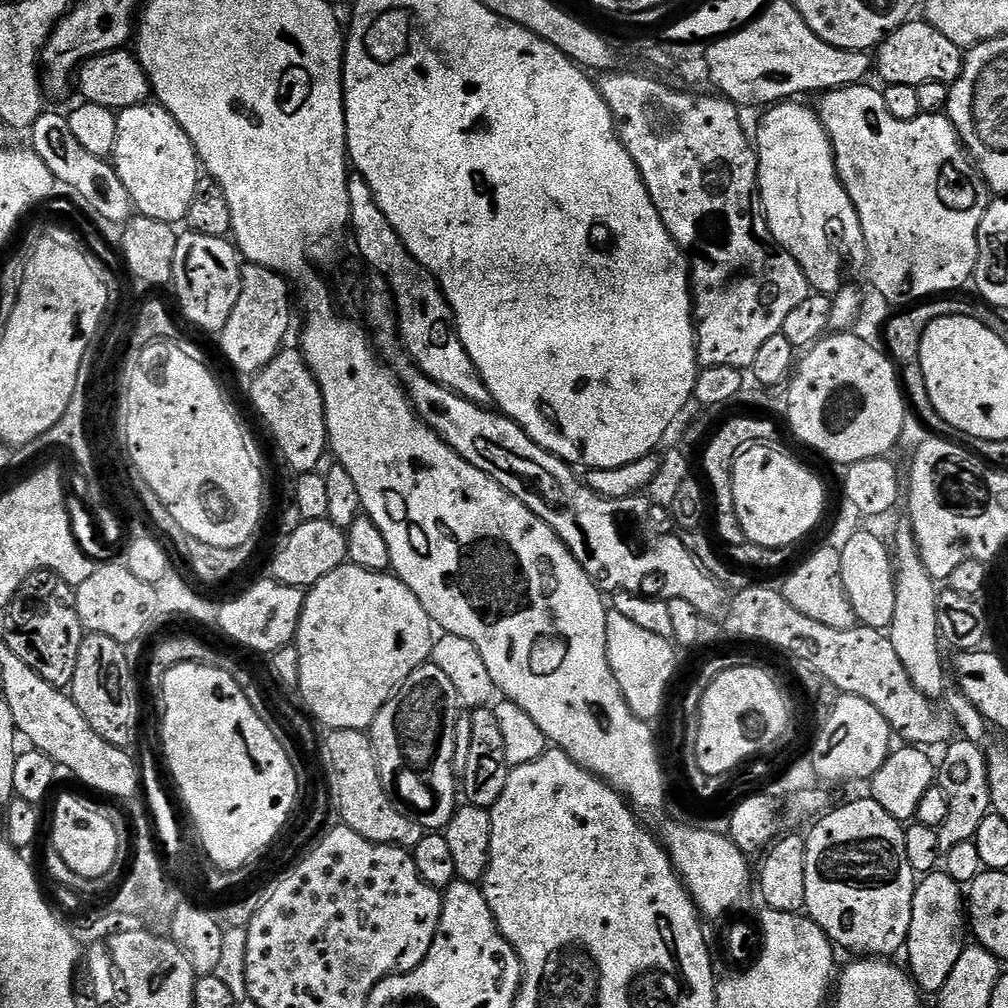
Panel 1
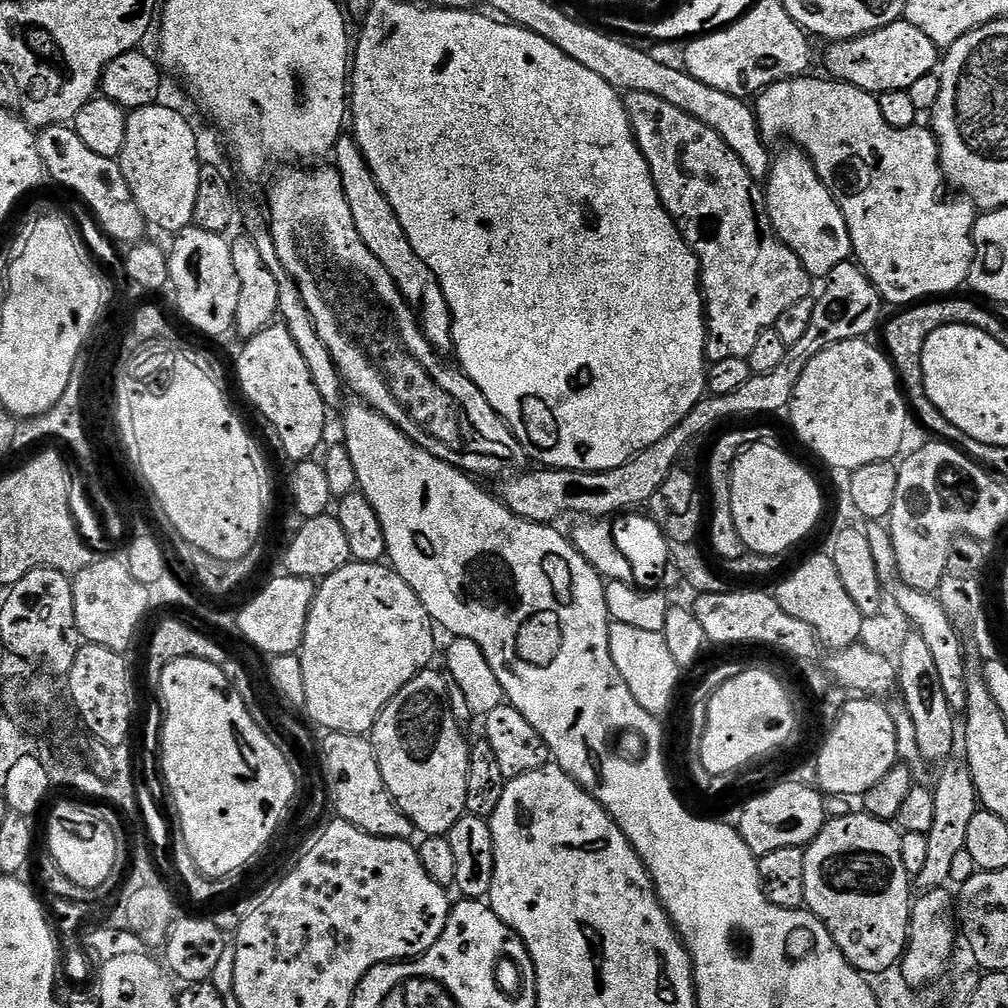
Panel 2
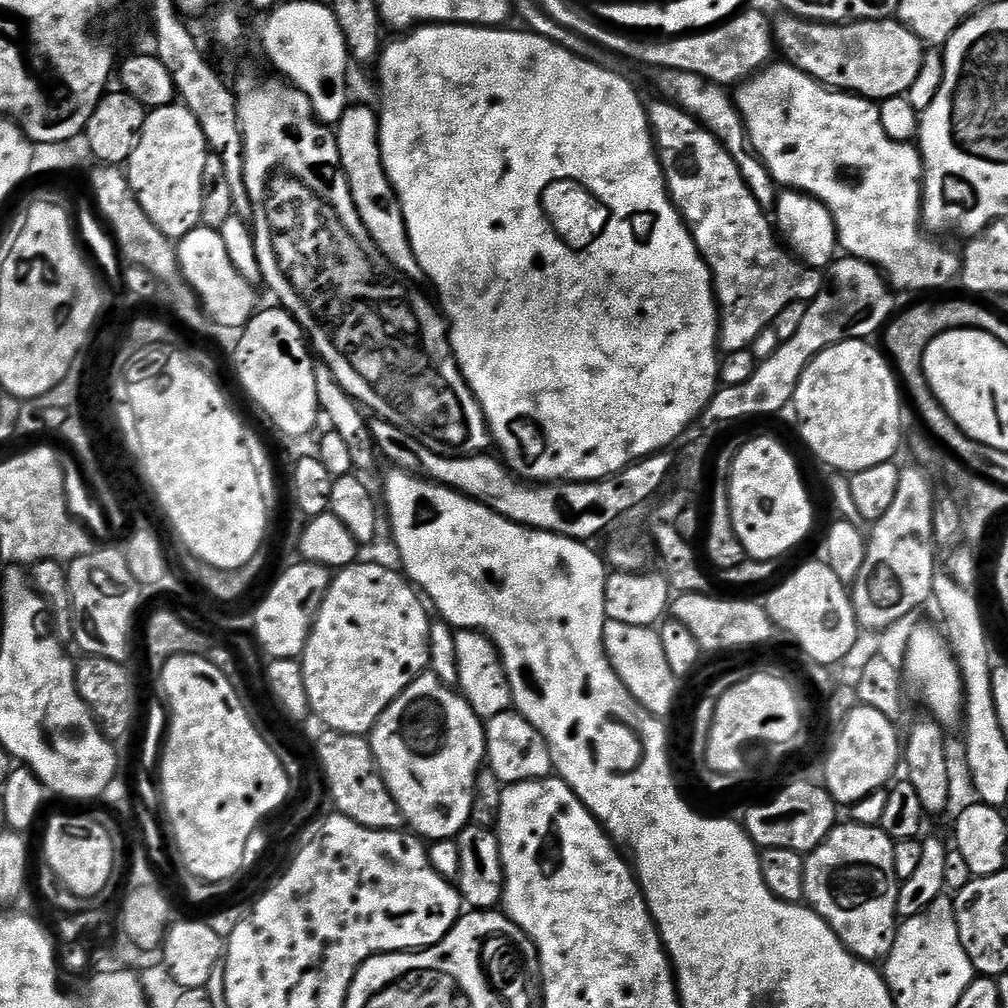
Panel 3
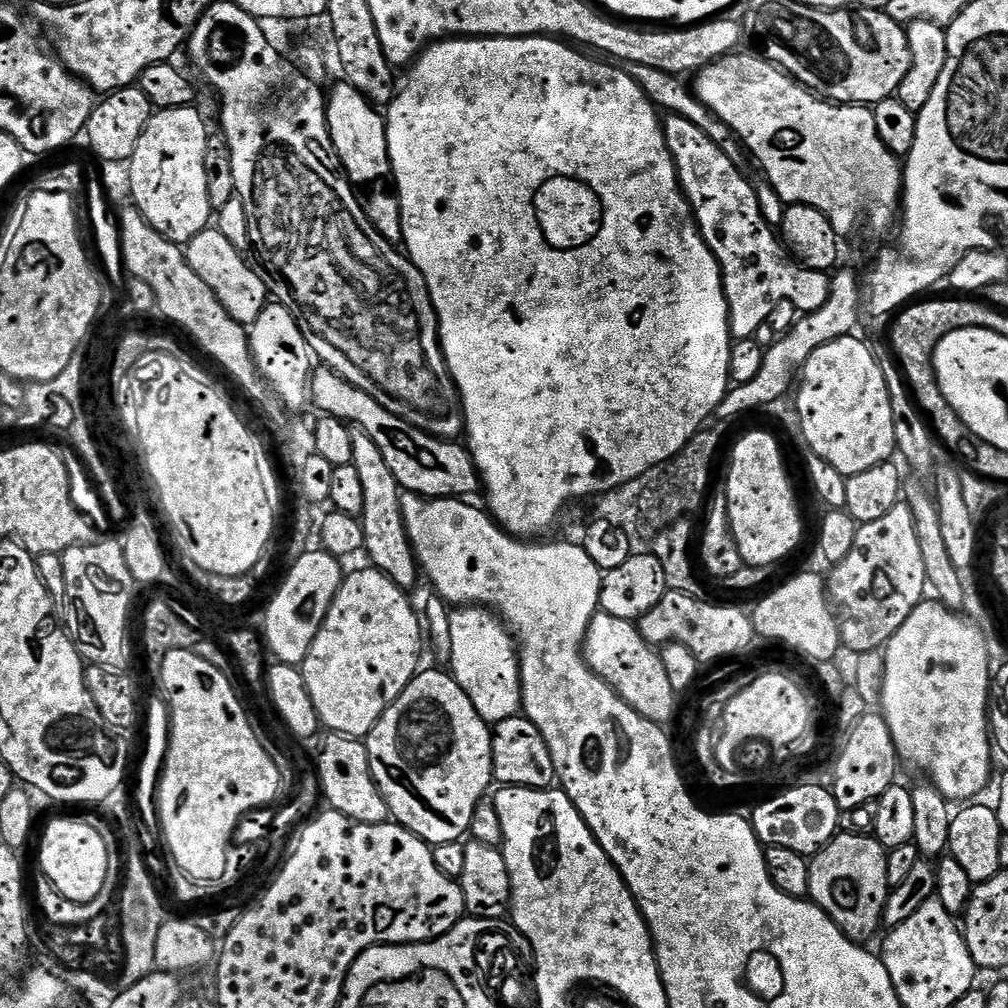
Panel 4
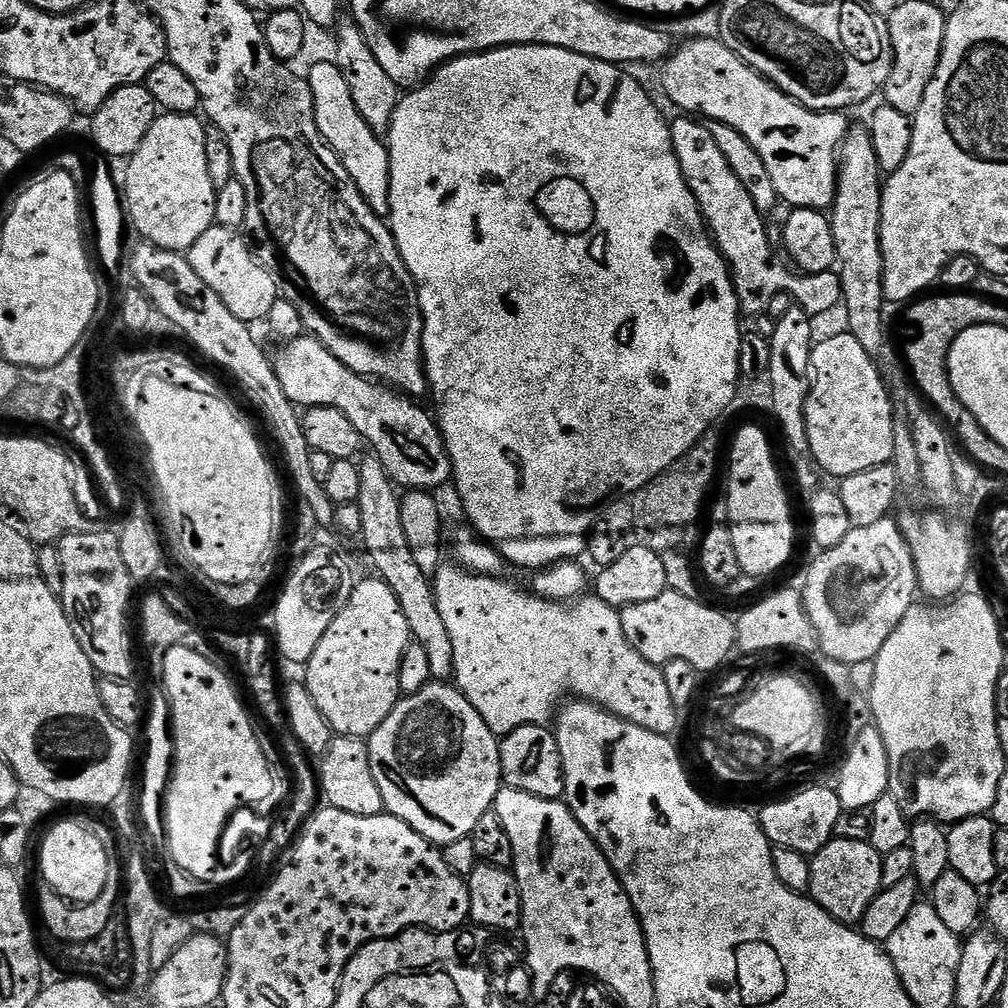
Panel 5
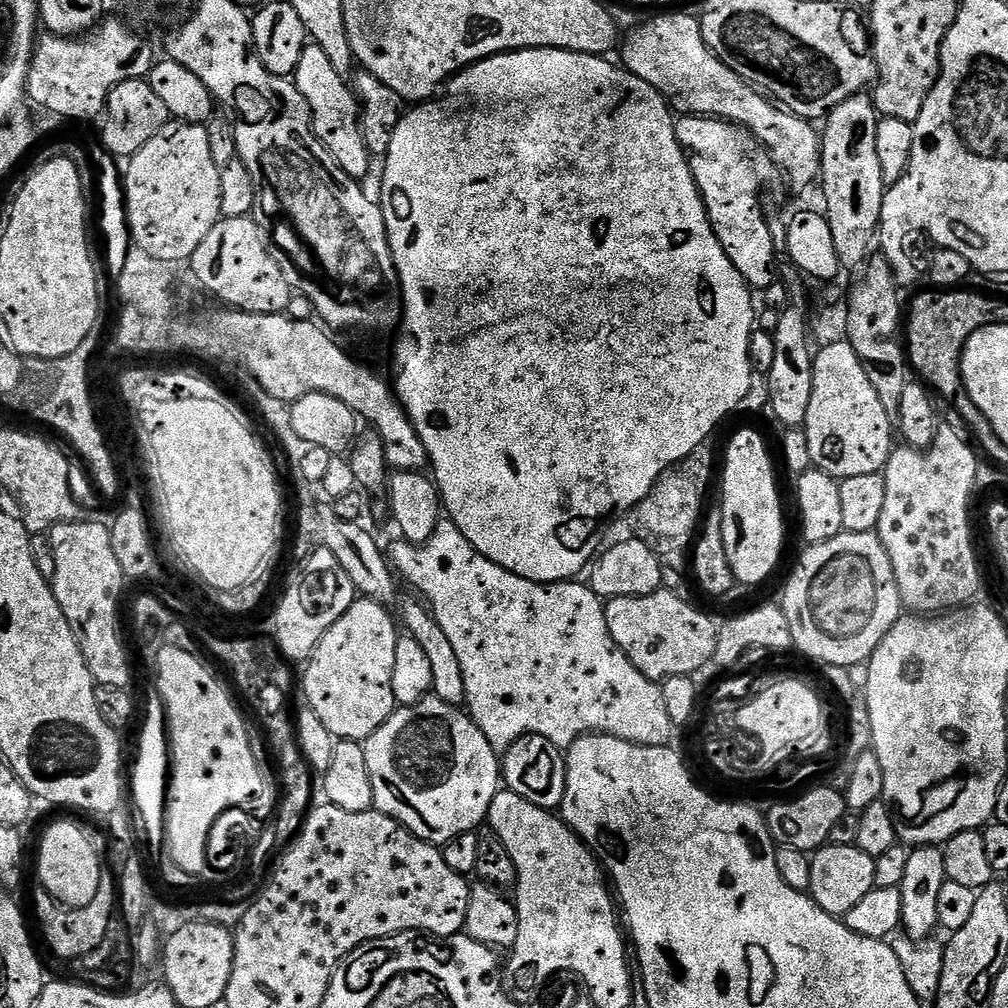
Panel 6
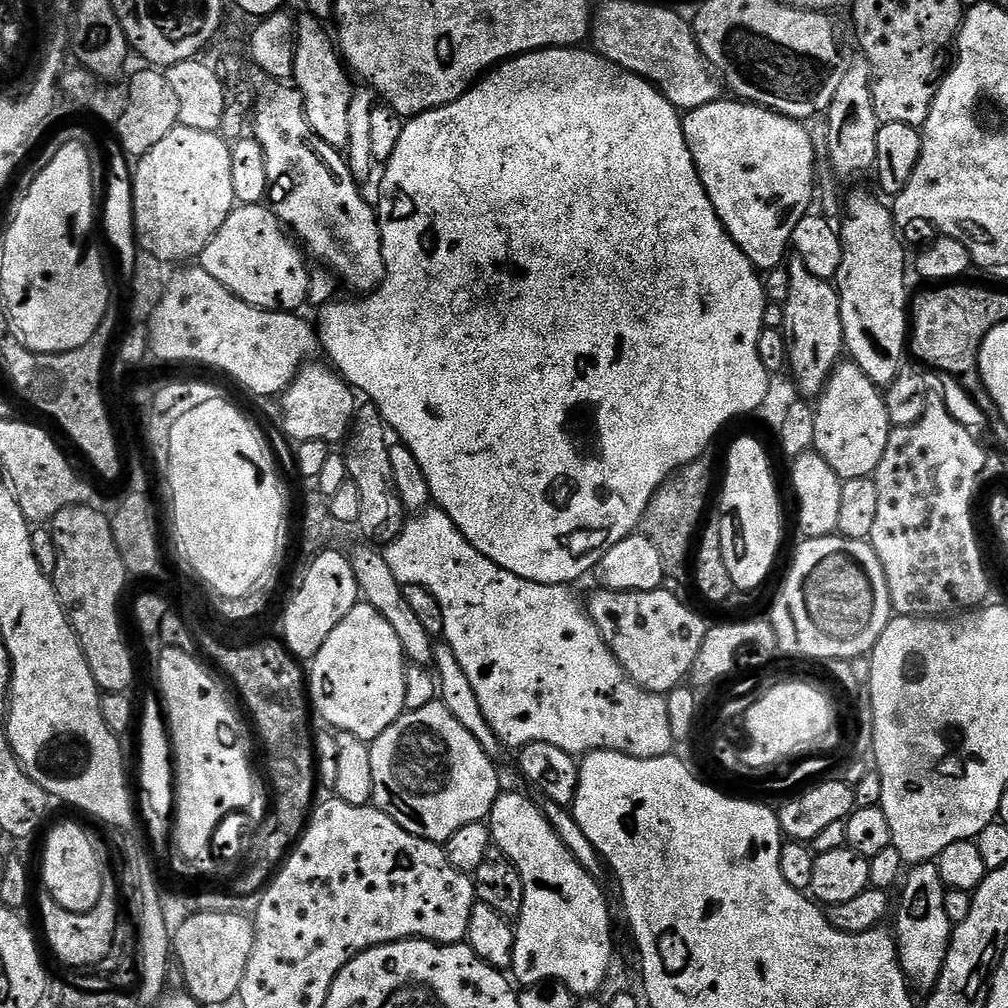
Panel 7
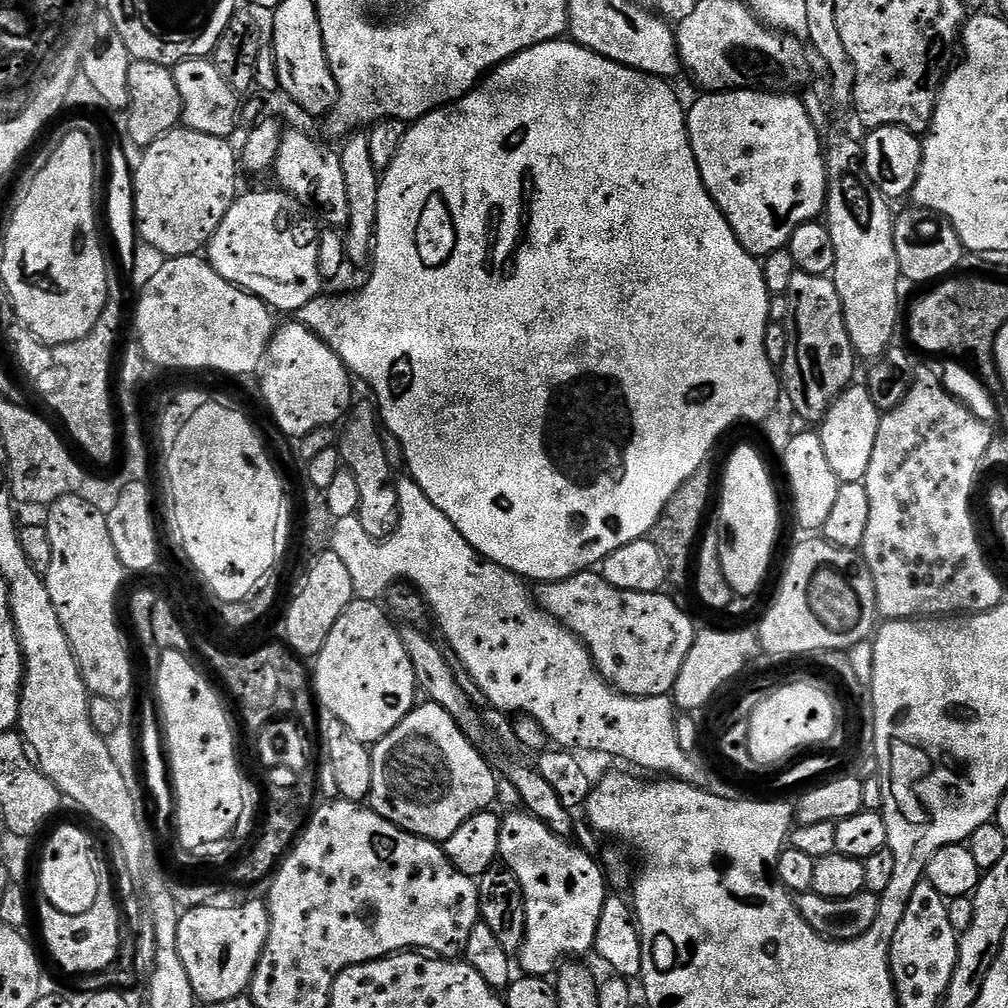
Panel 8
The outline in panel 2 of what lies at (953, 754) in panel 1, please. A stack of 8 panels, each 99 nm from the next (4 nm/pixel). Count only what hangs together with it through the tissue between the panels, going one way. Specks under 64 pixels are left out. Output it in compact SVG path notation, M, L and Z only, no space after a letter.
M952 758L945 764L948 765L941 770L940 777L937 778L936 784L934 783L934 823L932 823L928 831L930 847L927 861L923 866L922 874L918 874L914 878L915 887L919 889L921 893L932 891L935 888L943 888L949 883L950 869L952 863L954 863L954 857L965 852L966 830L970 826L970 818L974 818L974 814L978 810L978 801L976 799L976 791L974 790L974 778L968 769L967 760L963 758Z

